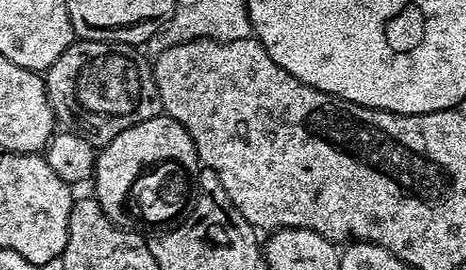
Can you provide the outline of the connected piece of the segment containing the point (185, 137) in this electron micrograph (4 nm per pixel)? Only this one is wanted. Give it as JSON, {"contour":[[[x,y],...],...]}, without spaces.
{"contour":[[[161,115],[154,119],[146,119],[146,123],[138,123],[122,135],[118,135],[109,145],[103,146],[96,154],[96,171],[94,174],[94,196],[102,211],[116,225],[127,226],[124,213],[120,213],[120,201],[124,201],[124,189],[128,189],[128,181],[136,177],[138,171],[147,169],[161,161],[179,159],[192,165],[198,160],[196,148],[182,123],[170,116]]]}

